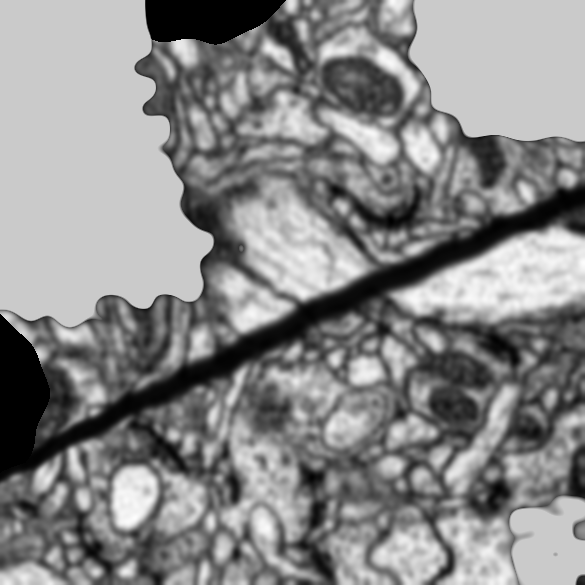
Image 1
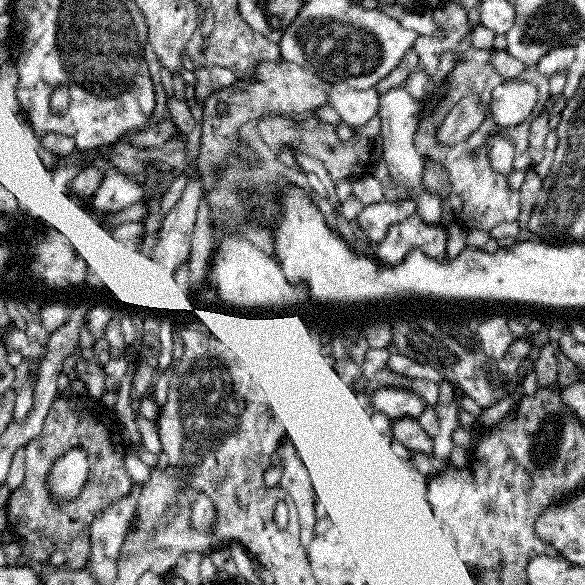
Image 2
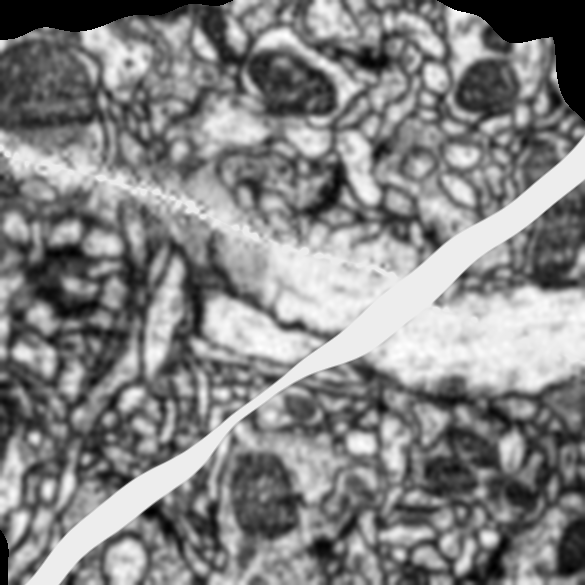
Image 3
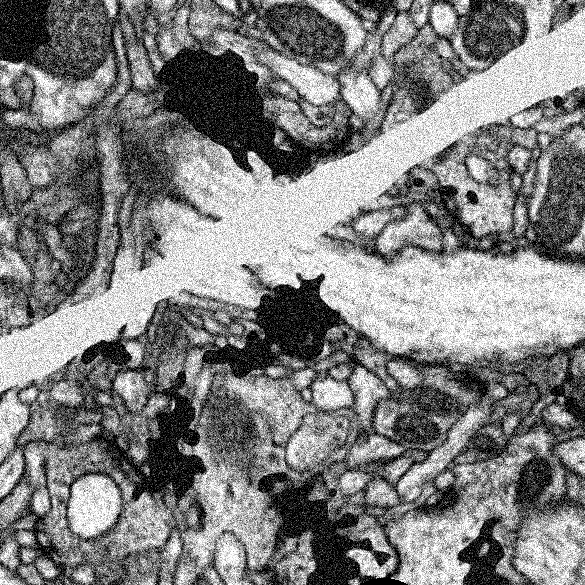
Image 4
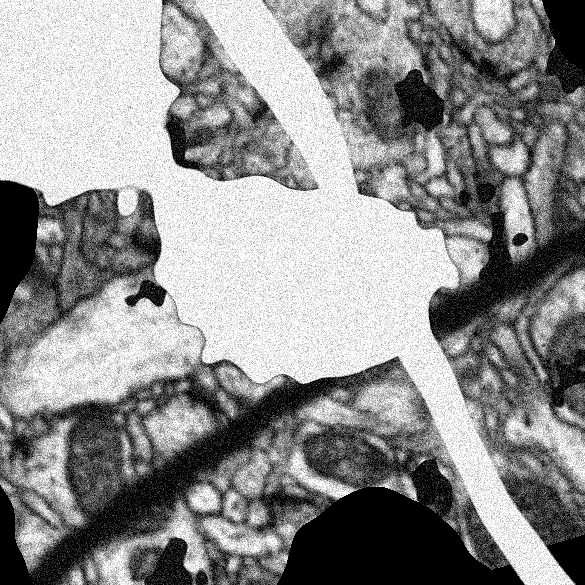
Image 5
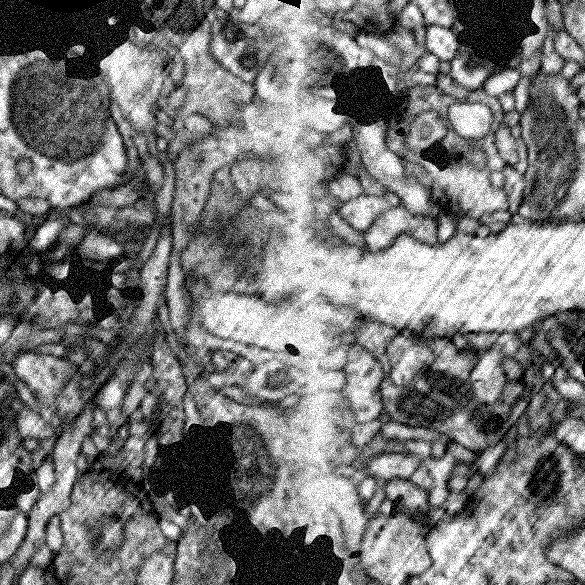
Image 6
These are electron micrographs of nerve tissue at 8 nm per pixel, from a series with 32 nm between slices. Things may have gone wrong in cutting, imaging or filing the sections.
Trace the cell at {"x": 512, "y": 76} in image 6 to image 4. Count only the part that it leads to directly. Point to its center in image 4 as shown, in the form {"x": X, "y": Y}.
{"x": 523, "y": 119}

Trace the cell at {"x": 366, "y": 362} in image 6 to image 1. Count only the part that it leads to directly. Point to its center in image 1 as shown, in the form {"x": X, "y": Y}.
{"x": 399, "y": 359}

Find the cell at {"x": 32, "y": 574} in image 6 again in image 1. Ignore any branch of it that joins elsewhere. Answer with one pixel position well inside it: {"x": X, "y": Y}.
{"x": 55, "y": 558}

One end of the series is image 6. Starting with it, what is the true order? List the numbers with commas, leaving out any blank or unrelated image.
6, 2, 3, 5, 4, 1

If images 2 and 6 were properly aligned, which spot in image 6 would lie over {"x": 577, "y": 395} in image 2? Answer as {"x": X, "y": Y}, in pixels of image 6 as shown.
{"x": 572, "y": 430}

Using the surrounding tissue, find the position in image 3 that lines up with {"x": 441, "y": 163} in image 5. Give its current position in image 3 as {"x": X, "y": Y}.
{"x": 211, "y": 414}

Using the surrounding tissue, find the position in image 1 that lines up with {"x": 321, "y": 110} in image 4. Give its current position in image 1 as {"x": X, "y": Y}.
{"x": 387, "y": 173}

